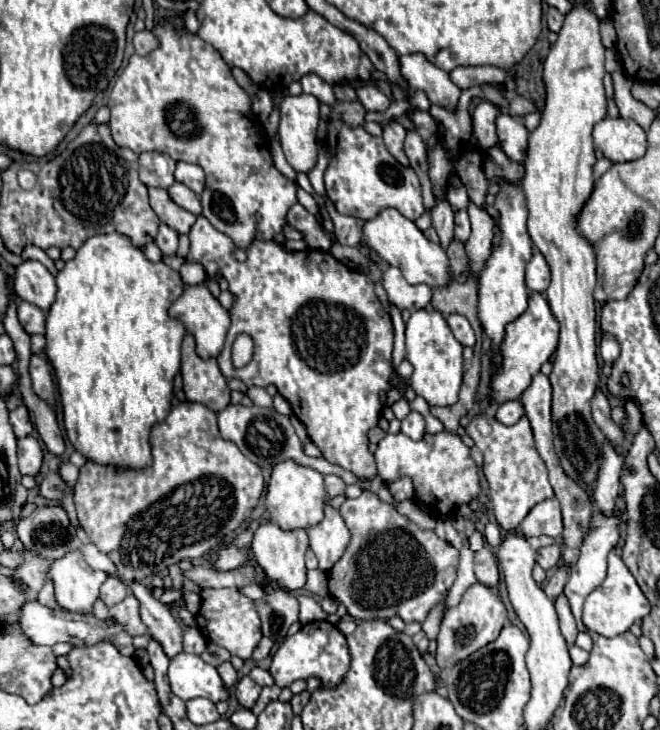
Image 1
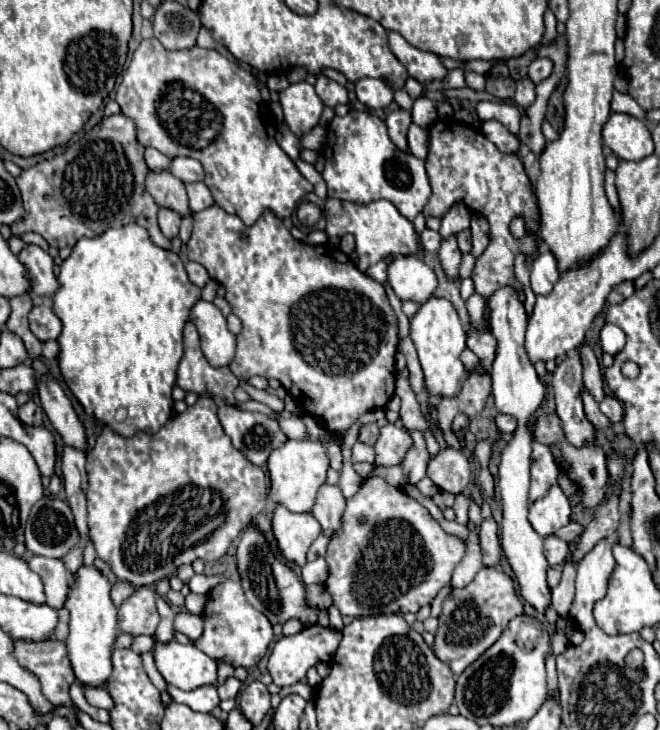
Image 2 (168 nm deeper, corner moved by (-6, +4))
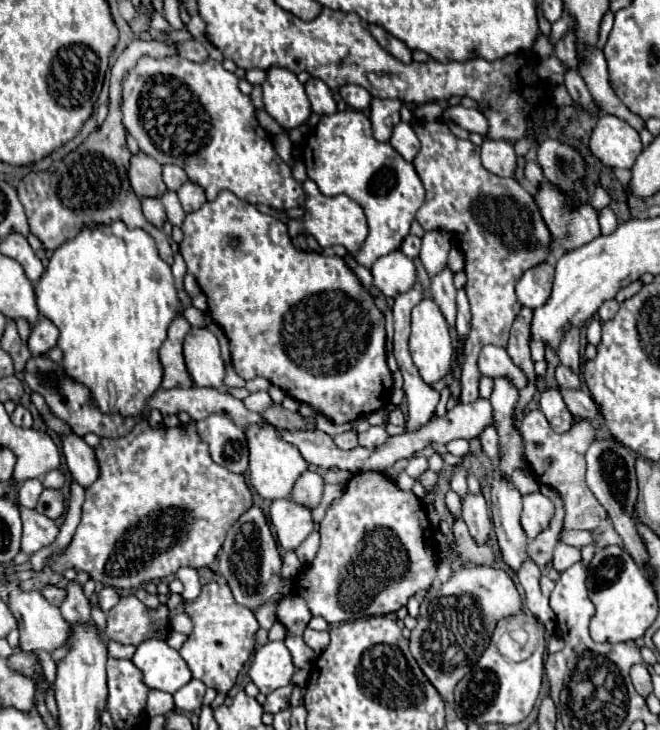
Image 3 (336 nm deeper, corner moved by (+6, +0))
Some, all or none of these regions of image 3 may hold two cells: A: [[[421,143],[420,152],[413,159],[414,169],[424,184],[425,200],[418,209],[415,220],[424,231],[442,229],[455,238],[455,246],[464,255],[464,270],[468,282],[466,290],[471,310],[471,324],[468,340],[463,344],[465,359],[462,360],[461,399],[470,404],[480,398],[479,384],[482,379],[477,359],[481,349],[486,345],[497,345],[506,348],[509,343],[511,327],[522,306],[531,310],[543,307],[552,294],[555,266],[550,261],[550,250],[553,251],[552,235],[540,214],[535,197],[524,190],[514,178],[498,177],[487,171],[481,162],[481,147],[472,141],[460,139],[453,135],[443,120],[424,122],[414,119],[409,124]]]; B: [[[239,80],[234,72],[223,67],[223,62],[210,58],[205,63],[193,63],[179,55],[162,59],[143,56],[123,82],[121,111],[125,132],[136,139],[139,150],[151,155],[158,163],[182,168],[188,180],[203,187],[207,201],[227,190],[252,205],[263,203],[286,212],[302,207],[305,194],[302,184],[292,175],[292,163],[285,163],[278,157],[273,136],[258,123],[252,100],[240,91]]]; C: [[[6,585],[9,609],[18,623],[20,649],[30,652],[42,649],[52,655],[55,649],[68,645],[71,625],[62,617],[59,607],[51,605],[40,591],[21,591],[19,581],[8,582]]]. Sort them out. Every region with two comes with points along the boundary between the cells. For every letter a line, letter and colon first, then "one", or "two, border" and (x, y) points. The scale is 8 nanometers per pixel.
A: two, border (549, 261), (540, 262), (529, 268), (518, 279), (514, 291), (517, 300), (522, 305)
B: one
C: one

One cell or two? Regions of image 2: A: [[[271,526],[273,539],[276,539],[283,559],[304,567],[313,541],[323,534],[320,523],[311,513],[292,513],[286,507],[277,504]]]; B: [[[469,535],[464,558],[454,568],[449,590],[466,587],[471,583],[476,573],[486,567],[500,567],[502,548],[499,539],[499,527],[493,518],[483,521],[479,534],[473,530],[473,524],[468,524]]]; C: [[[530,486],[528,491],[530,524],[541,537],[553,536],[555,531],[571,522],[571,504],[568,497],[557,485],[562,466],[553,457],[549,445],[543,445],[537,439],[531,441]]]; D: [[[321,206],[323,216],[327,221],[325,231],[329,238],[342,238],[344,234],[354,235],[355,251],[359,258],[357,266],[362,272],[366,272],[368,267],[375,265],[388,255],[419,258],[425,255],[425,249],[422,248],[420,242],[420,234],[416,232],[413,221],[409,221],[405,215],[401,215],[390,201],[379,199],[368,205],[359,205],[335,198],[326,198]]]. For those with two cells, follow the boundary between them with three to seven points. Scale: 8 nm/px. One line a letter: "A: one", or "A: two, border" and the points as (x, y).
A: one
B: two, border (478, 534), (481, 563), (483, 565)
C: two, border (556, 484), (542, 498), (537, 498), (529, 504)
D: one

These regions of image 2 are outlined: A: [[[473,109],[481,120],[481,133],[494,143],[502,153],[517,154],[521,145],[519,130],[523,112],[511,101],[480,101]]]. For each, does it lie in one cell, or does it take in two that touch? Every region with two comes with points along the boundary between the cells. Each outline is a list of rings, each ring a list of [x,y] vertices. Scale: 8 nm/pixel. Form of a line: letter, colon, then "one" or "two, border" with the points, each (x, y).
A: two, border (481, 121), (487, 118), (494, 118), (510, 132), (518, 136)

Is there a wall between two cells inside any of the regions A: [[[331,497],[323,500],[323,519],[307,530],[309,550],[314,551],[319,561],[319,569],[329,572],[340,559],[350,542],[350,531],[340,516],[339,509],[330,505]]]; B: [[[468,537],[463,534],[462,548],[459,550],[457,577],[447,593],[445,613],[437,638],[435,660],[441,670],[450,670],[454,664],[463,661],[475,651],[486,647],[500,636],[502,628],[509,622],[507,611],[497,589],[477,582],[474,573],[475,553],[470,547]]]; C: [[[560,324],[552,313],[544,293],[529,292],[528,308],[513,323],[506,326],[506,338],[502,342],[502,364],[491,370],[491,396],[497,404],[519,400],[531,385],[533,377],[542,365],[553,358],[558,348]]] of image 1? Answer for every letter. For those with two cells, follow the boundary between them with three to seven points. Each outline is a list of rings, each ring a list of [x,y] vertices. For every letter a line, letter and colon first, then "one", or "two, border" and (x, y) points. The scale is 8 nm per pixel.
A: one
B: two, border (477, 582), (474, 582), (461, 595), (456, 604), (445, 609)
C: one

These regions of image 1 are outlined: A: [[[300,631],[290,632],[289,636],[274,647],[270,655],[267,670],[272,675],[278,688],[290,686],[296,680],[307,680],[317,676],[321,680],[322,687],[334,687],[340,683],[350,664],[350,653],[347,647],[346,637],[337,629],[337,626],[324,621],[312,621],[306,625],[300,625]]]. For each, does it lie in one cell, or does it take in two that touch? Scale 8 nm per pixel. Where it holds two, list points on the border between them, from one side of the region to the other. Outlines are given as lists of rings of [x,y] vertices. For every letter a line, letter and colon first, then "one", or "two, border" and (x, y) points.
A: one

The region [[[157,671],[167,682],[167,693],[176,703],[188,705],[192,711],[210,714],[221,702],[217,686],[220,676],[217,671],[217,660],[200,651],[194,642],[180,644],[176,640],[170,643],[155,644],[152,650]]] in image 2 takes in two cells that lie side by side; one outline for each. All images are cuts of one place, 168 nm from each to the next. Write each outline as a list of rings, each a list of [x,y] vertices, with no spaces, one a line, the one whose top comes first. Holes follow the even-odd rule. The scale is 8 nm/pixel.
[[[194,642],[155,644],[152,650],[157,671],[169,685],[182,691],[194,691],[206,685],[219,686],[217,660],[200,651]]]
[[[167,684],[167,693],[176,703],[188,705],[192,711],[210,714],[221,702],[217,686],[206,685],[194,691],[182,691],[173,685]]]

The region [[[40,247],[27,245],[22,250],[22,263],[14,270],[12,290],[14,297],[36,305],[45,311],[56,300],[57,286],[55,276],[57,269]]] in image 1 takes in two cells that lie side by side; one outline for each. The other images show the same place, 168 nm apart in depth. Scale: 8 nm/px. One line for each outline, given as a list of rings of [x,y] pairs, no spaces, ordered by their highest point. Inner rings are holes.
[[[27,245],[24,247],[24,250],[22,250],[21,256],[23,260],[32,259],[40,261],[40,263],[42,263],[42,265],[45,265],[48,271],[52,273],[52,275],[56,276],[57,269],[54,266],[55,262],[54,260],[52,261],[52,259],[50,259],[50,257],[48,257],[48,255],[46,254],[47,253],[40,249],[40,247],[36,247],[35,245]]]
[[[32,259],[22,260],[16,266],[12,290],[16,299],[32,303],[45,313],[57,295],[55,276],[40,261]]]

